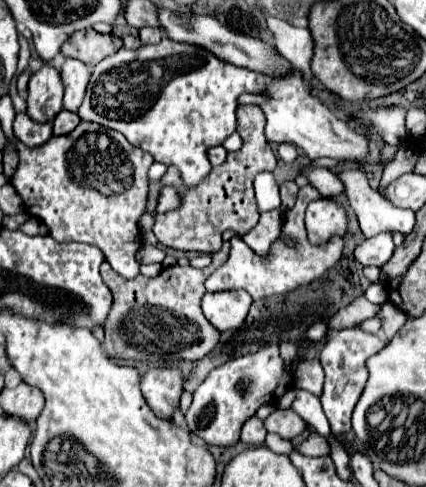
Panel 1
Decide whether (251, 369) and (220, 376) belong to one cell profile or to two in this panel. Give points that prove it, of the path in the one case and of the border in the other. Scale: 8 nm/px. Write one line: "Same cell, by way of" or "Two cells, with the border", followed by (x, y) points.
Same cell, by way of (236, 374)

